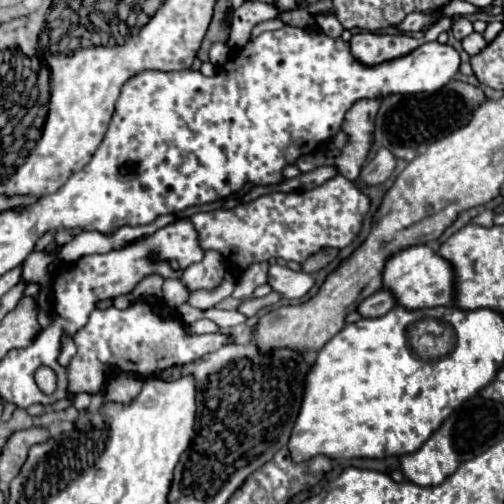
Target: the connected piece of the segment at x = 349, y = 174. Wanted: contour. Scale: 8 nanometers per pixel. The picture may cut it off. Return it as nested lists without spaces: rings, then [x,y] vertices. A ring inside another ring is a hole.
[[[363,98],[363,100],[359,100],[359,102],[355,102],[355,104],[351,106],[351,110],[345,114],[345,120],[343,120],[343,126],[341,126],[341,130],[347,134],[347,144],[343,146],[341,154],[337,154],[337,156],[327,156],[327,154],[321,154],[321,152],[319,152],[319,154],[305,154],[303,158],[299,158],[299,160],[295,162],[295,166],[297,166],[303,174],[305,174],[305,172],[313,172],[315,168],[321,168],[321,166],[333,166],[333,168],[337,168],[337,172],[339,172],[341,176],[345,176],[347,180],[355,180],[357,174],[359,174],[359,170],[361,170],[361,166],[363,166],[365,160],[367,160],[367,154],[369,154],[371,144],[373,144],[375,116],[377,116],[377,110],[379,110],[381,102],[383,102],[383,98]]]

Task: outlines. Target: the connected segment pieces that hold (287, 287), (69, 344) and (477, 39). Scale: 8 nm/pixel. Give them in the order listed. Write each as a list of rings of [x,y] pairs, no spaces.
[[[281,264],[269,266],[269,278],[267,280],[269,280],[269,286],[285,298],[301,298],[313,286],[311,274],[293,272],[293,270],[289,270],[287,266],[281,266]]]
[[[64,334],[63,338],[61,338],[61,343],[63,344],[63,348],[59,356],[59,363],[66,366],[70,362],[70,358],[72,358],[76,353],[76,345],[66,334]]]
[[[477,32],[469,34],[469,36],[463,40],[463,50],[465,50],[469,56],[475,56],[475,54],[479,54],[479,52],[481,52],[485,46],[487,46],[485,38],[483,38],[481,34],[477,34]]]

